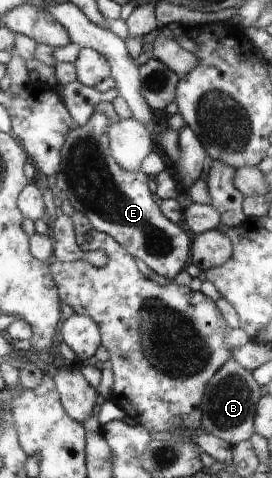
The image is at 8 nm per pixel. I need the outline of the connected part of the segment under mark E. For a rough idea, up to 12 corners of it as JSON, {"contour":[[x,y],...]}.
{"contour":[[99,110],[68,133],[55,180],[93,230],[173,281],[186,228],[152,177],[121,167]]}

